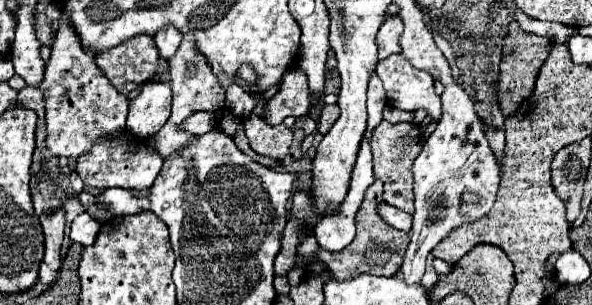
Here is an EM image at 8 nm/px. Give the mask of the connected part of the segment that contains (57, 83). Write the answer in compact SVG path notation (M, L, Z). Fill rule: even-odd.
M68 21L60 23L60 29L54 37L40 89L46 101L46 147L56 157L78 159L82 153L88 153L94 143L114 137L126 127L126 97L120 95L102 69L96 67L94 55L86 55L82 51L80 41Z

